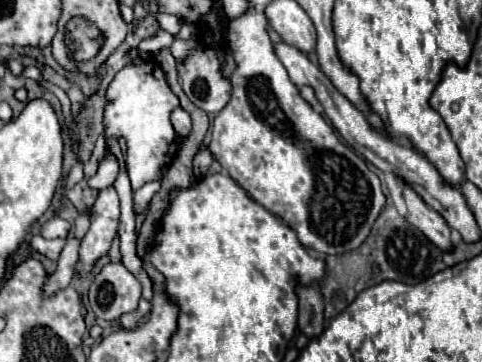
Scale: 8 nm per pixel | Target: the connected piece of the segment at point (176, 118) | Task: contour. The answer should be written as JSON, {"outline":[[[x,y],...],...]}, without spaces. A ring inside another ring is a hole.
{"outline":[[[176,107],[172,113],[170,113],[170,121],[172,121],[172,127],[178,135],[188,135],[192,131],[192,119],[190,115],[182,109],[182,107]]]}

